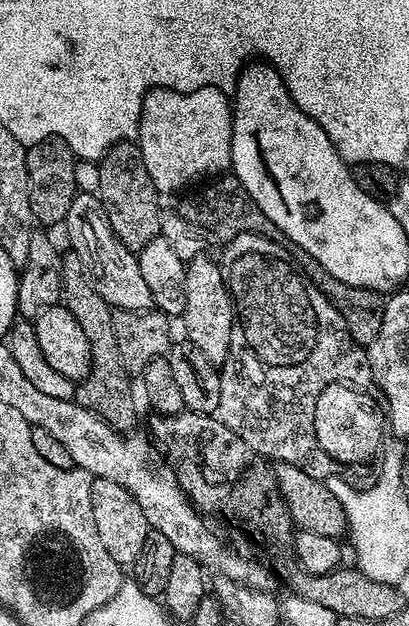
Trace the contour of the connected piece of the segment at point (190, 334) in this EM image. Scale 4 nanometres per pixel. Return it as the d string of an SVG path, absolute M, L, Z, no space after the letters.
M196 257L185 267L186 307L182 314L183 336L214 366L223 366L228 352L234 346L234 297L228 289L229 282L224 279L224 271L215 260Z

